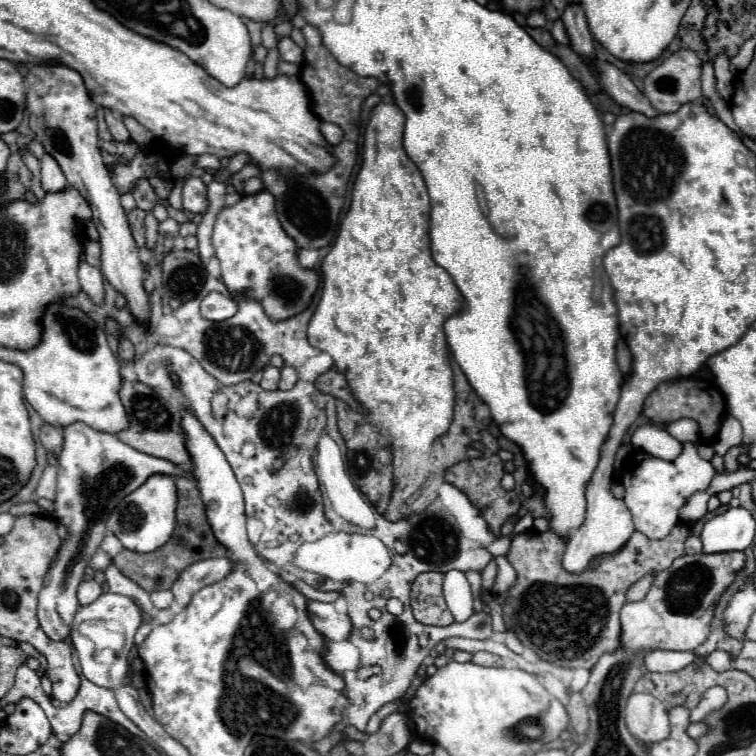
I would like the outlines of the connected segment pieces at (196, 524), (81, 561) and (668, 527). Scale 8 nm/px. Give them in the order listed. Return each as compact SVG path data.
M178 475L176 477L176 487L178 487L178 509L176 509L176 529L174 535L170 537L170 541L166 545L162 545L160 549L152 551L152 553L144 553L138 555L136 551L120 551L112 561L116 563L116 567L124 573L130 575L130 579L134 579L140 587L144 587L146 591L154 591L154 589L170 589L174 579L182 573L182 569L186 569L190 563L196 563L200 559L208 559L208 557L222 557L226 555L226 549L214 539L212 529L206 521L206 513L204 513L204 503L200 499L200 493L196 489L196 483L190 477Z
M70 423L64 427L64 443L58 455L58 491L56 491L56 521L68 529L68 537L52 561L44 587L38 595L38 621L44 633L54 641L64 641L70 635L72 619L80 607L76 589L84 581L86 567L106 535L106 519L120 499L138 489L150 475L176 475L176 465L132 449L112 433L102 433L86 423Z
M684 443L684 451L676 461L662 461L650 457L644 451L638 451L630 457L628 467L624 467L620 483L624 485L624 503L632 513L636 531L644 533L650 539L664 539L678 525L678 509L686 499L710 485L714 477L714 467L710 461L704 461L698 455L694 443Z

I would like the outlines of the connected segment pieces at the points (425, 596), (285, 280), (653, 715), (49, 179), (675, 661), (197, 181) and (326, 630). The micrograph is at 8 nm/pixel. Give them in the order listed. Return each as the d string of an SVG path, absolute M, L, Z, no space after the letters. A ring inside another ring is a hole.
M422 573L412 583L412 611L424 625L450 625L450 611L442 595L442 573Z
M268 191L244 195L236 205L224 207L214 223L212 245L220 261L222 281L232 295L250 293L262 305L272 321L300 315L310 303L320 285L314 269L304 269L298 263L298 247L282 229L276 215L274 197ZM266 249L266 257L262 257Z
M632 693L628 697L626 725L642 743L656 743L670 735L668 711L650 693Z
M46 153L42 157L42 189L44 191L60 191L62 187L66 187L66 177L64 177L62 169L58 167L56 159Z
M652 651L646 653L646 669L648 671L660 671L660 673L670 673L678 671L686 665L690 665L696 657L688 651Z
M188 177L182 187L182 207L192 213L204 213L206 203L206 185L200 177Z
M308 601L308 617L316 631L328 639L348 639L352 631L352 623L348 615L342 615L334 609L332 603L320 603L320 601Z

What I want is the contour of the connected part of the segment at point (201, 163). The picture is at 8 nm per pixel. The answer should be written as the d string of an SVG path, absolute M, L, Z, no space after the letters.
M200 155L196 159L196 165L194 167L208 167L208 169L214 169L214 171L220 171L220 159L214 157L214 155Z

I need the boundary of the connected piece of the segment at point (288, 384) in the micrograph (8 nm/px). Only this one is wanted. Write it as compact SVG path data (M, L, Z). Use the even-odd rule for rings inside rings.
M284 365L282 367L282 377L280 377L280 389L284 389L284 391L292 389L296 385L296 381L298 381L298 371L294 367Z

